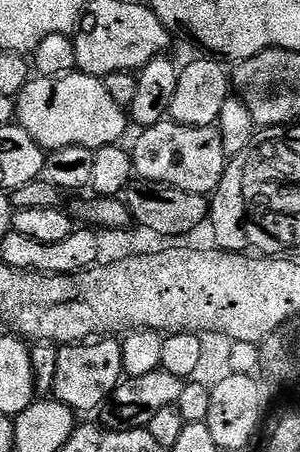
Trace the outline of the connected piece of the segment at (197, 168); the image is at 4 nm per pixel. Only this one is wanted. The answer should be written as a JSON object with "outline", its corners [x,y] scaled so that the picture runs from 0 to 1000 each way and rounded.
{"outline":[[[547,268],[473,283],[433,327],[450,387],[483,403],[523,403],[610,418],[623,427],[700,434],[730,416],[763,347],[737,312],[727,279],[633,281],[580,268]]]}

